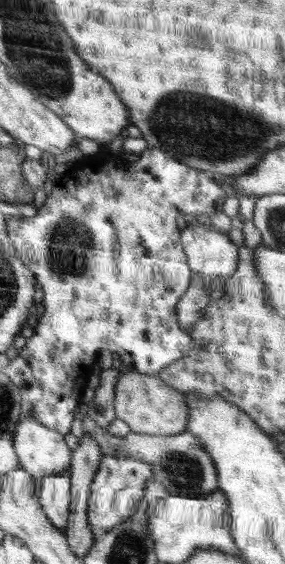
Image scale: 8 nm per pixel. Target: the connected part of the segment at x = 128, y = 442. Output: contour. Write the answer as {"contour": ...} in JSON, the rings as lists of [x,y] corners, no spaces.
{"contour":[[[87,412],[79,414],[82,428],[85,433],[90,433],[98,443],[102,454],[116,456],[133,456],[142,462],[149,464],[156,479],[172,495],[197,497],[209,495],[218,488],[217,472],[211,456],[204,450],[203,444],[199,443],[197,436],[184,431],[175,435],[151,435],[130,431],[124,437],[117,437],[107,430],[100,428],[96,422],[88,417]]]}

